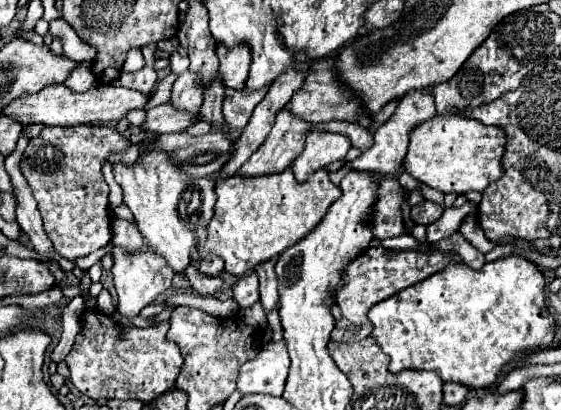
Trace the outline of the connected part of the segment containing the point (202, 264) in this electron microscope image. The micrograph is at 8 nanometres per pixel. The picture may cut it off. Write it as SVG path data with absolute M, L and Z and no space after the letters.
M206 257L198 261L198 269L202 275L220 275L224 269L224 261L220 257Z

